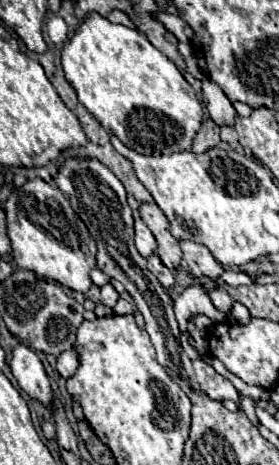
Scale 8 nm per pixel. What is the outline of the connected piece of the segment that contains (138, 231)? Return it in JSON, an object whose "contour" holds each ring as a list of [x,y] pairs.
{"contour":[[[135,214],[135,246],[143,258],[149,258],[157,248],[155,236],[145,226],[145,222],[139,218],[139,214]]]}

